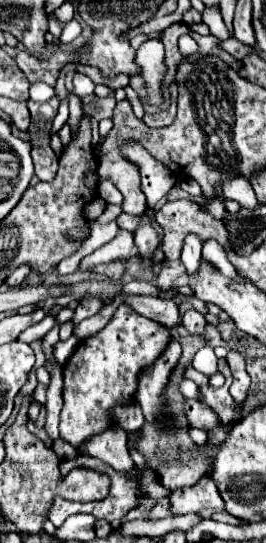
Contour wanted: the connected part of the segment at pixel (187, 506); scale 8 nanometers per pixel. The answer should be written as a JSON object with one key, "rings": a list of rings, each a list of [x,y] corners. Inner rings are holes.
{"rings":[[[202,476],[194,486],[184,486],[184,488],[172,490],[168,500],[170,500],[168,510],[176,516],[224,508],[224,502],[218,494],[216,484],[212,482],[212,478],[206,478],[206,476]]]}

